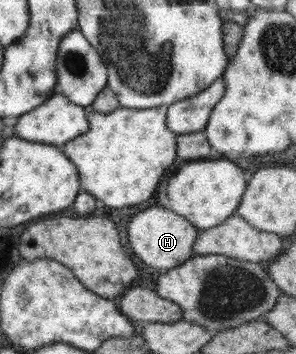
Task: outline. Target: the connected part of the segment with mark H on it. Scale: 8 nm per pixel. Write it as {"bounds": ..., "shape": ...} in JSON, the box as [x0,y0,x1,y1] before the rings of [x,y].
{"bounds":[128,208,200,271],"shape":[[[148,208],[136,214],[128,226],[128,240],[132,250],[142,258],[144,264],[157,270],[167,271],[176,268],[194,255],[194,241],[200,230],[190,224],[186,218],[170,212],[166,208]]]}

